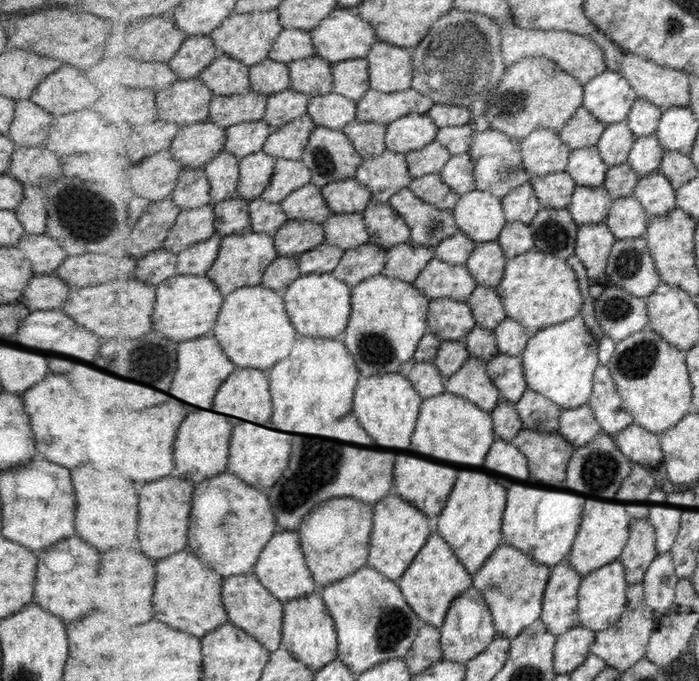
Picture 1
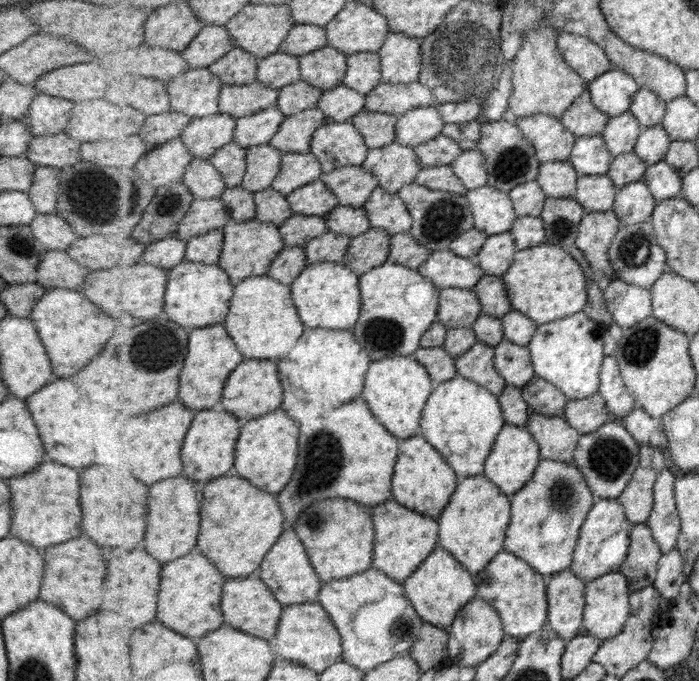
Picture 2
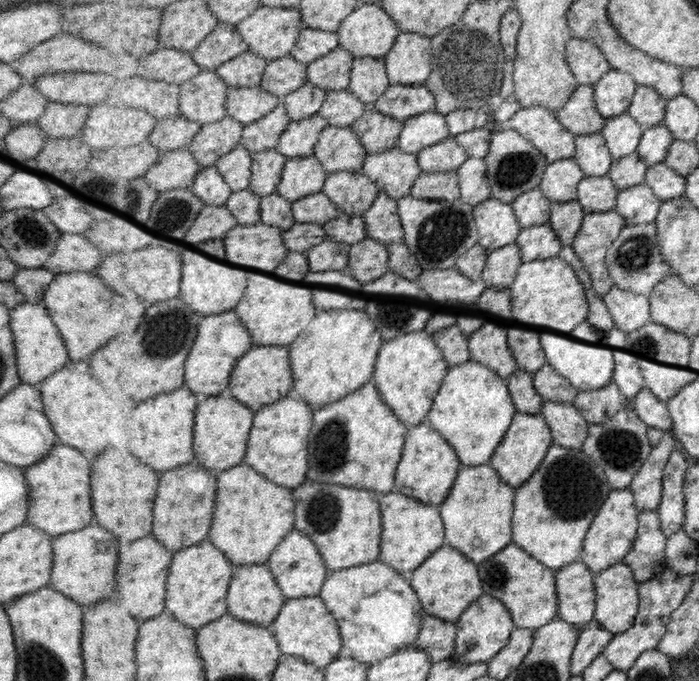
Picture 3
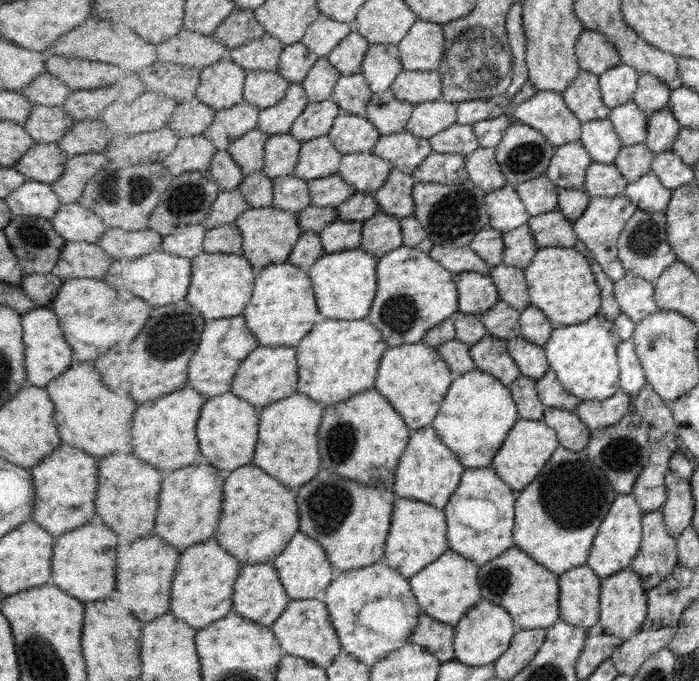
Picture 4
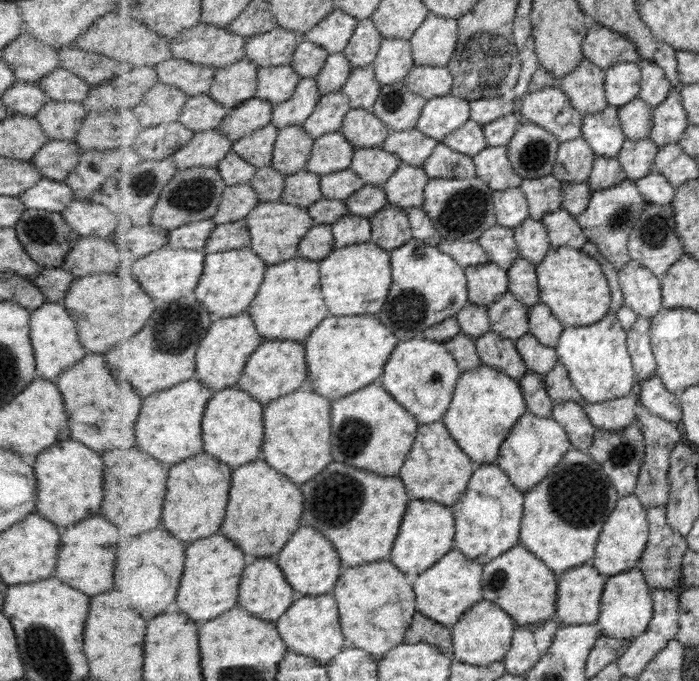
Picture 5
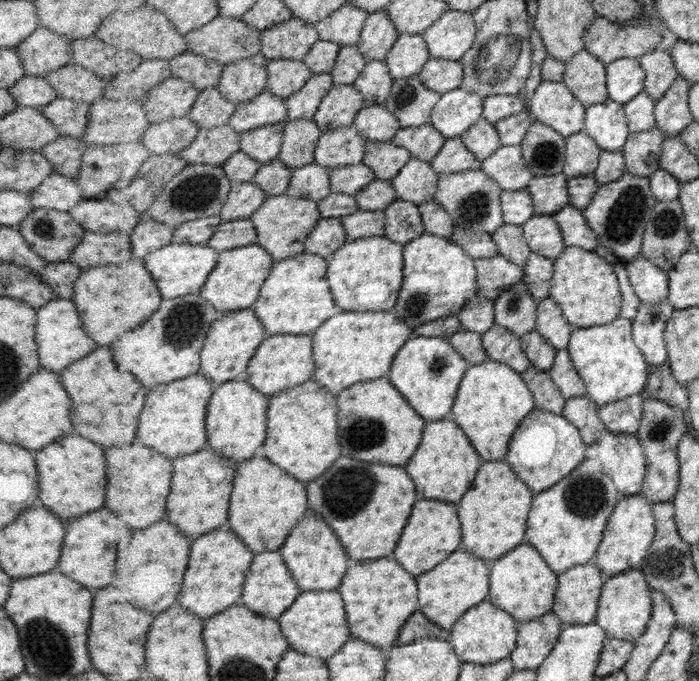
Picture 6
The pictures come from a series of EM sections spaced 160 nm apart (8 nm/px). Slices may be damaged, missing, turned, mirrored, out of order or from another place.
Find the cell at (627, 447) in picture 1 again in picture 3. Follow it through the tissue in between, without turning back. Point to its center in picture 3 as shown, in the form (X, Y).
(657, 414)

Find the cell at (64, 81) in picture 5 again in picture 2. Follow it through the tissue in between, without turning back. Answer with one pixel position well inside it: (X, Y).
(9, 102)

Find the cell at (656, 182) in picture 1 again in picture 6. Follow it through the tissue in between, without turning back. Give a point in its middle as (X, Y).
(678, 158)

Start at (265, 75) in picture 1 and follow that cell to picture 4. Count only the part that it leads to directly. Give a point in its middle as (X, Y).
(297, 60)

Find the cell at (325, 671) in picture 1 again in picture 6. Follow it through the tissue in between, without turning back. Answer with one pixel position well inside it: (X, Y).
(360, 669)

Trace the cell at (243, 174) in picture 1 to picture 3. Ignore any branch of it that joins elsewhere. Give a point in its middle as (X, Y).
(268, 168)

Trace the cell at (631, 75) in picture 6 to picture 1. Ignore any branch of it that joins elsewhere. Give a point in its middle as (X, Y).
(610, 97)

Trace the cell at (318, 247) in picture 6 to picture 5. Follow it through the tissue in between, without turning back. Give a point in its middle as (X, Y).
(320, 241)

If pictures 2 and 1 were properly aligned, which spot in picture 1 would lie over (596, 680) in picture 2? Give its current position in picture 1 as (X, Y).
(598, 673)

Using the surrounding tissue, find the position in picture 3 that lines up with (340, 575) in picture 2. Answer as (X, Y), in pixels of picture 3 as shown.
(342, 571)

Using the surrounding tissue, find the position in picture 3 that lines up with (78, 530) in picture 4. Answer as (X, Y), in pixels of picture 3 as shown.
(80, 524)

